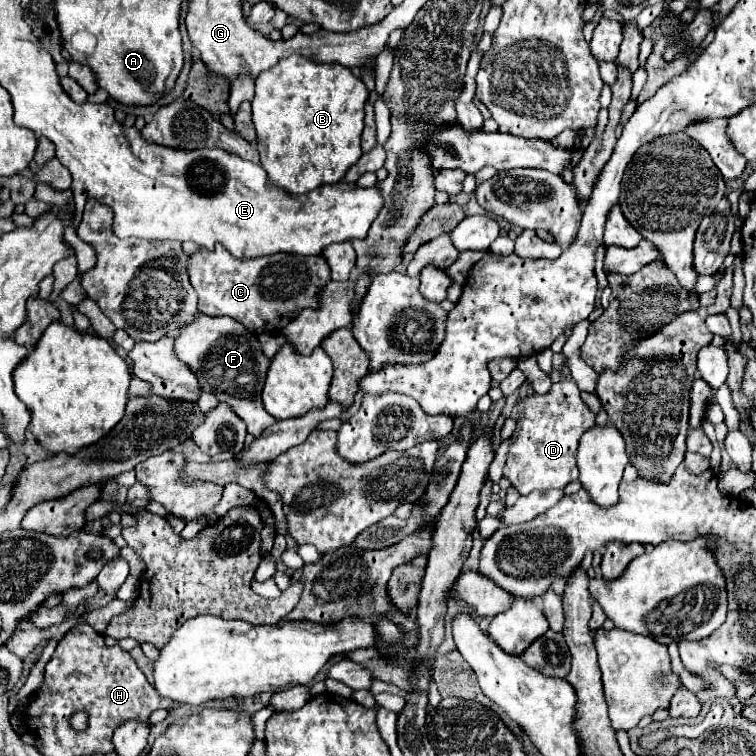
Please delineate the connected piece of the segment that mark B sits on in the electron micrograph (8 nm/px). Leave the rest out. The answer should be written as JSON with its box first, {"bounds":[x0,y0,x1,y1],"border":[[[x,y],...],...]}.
{"bounds":[253,55,369,195],"border":[[[303,55],[279,59],[275,67],[259,73],[253,97],[253,123],[257,131],[257,151],[269,183],[291,195],[303,195],[321,185],[341,181],[347,169],[361,157],[359,137],[363,131],[363,103],[367,99],[369,93],[365,85],[347,67],[319,65]]]}

